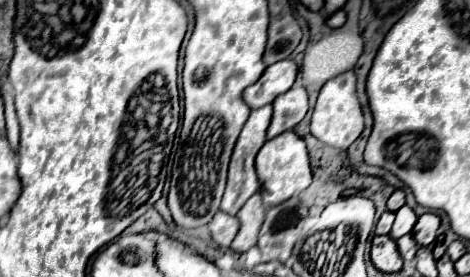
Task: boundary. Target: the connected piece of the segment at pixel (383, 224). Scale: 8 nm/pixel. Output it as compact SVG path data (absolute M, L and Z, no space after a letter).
M385 210L385 212L381 214L377 226L375 226L375 234L389 234L389 230L391 230L391 226L393 226L393 220L395 220L395 214L389 212L389 210Z

